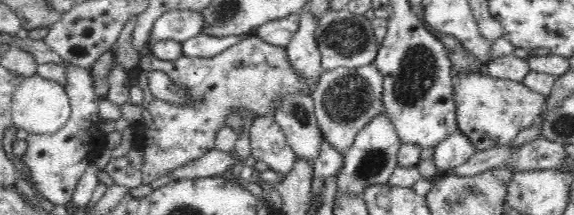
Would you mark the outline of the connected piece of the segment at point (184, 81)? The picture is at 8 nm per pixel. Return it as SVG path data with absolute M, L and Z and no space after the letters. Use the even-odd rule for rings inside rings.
M256 32L242 36L237 44L212 58L184 56L176 61L166 61L150 53L140 59L133 73L143 90L143 116L139 122L130 126L135 130L134 145L144 150L141 164L144 184L148 185L158 177L168 175L172 169L204 157L215 147L217 131L226 126L226 118L231 113L241 115L250 110L256 118L274 116L279 103L288 94L313 92L314 87L306 83L303 75L290 66L285 48L270 45L258 37ZM154 70L164 72L176 85L188 88L192 103L175 105L154 96L147 78L148 73Z

